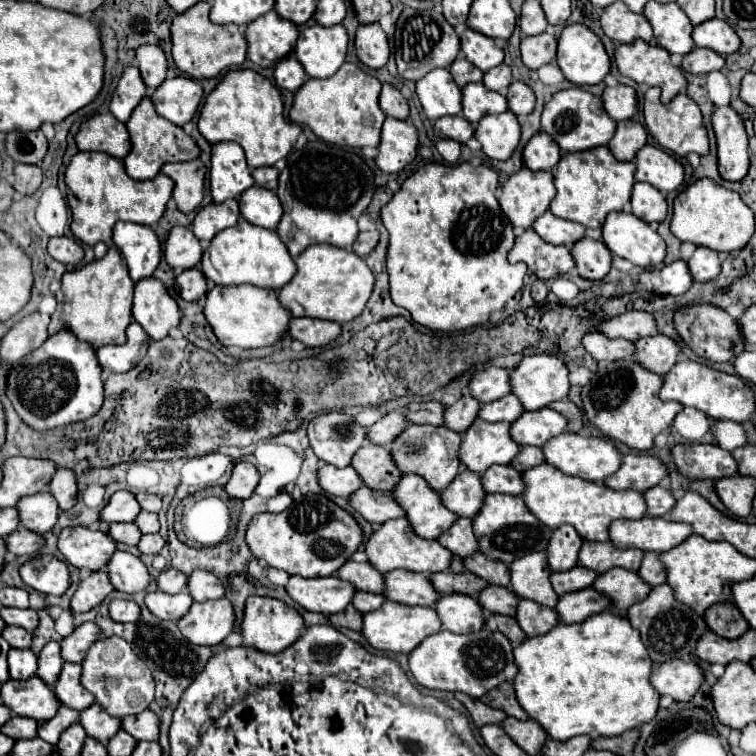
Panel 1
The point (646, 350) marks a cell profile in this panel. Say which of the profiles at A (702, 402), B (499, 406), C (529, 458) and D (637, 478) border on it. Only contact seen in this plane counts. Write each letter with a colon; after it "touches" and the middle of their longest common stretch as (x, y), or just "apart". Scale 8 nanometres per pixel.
A: touches (670, 367)
B: apart
C: apart
D: apart

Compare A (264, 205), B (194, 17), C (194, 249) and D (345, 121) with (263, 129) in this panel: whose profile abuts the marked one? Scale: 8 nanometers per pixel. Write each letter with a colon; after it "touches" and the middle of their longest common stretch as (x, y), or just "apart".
A: apart
B: touches (230, 69)
C: apart
D: touches (295, 122)

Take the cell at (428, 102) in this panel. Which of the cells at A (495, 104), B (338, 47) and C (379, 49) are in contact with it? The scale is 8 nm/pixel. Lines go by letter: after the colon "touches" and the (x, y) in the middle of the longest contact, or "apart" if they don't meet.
A: touches (461, 100)
B: apart
C: apart

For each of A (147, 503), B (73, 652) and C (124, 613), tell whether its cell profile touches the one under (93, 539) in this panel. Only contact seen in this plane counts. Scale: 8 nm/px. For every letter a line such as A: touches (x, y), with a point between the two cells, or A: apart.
A: apart
B: apart
C: apart

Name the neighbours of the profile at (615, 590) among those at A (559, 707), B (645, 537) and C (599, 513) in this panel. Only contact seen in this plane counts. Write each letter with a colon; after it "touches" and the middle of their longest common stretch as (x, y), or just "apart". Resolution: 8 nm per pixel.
A: touches (618, 612)
B: apart
C: apart

